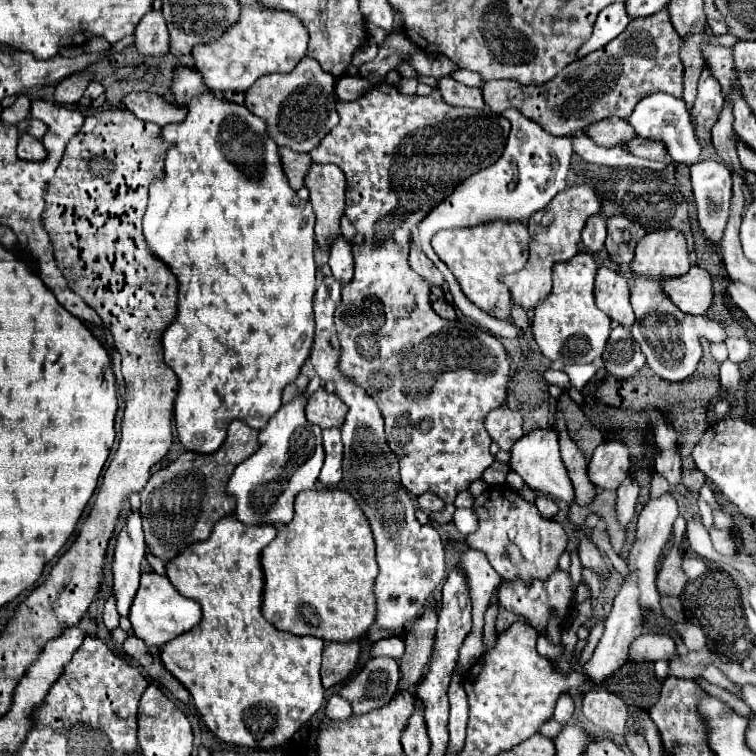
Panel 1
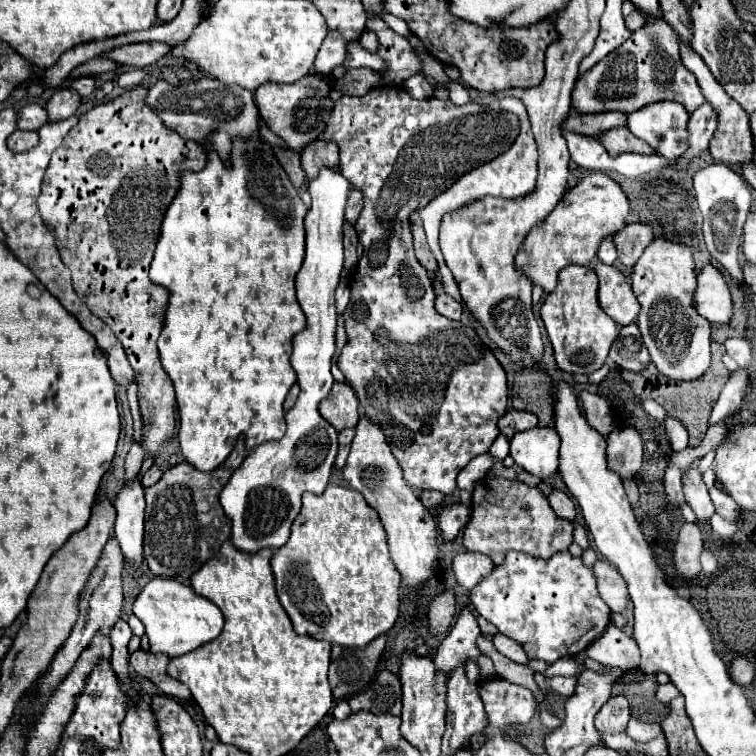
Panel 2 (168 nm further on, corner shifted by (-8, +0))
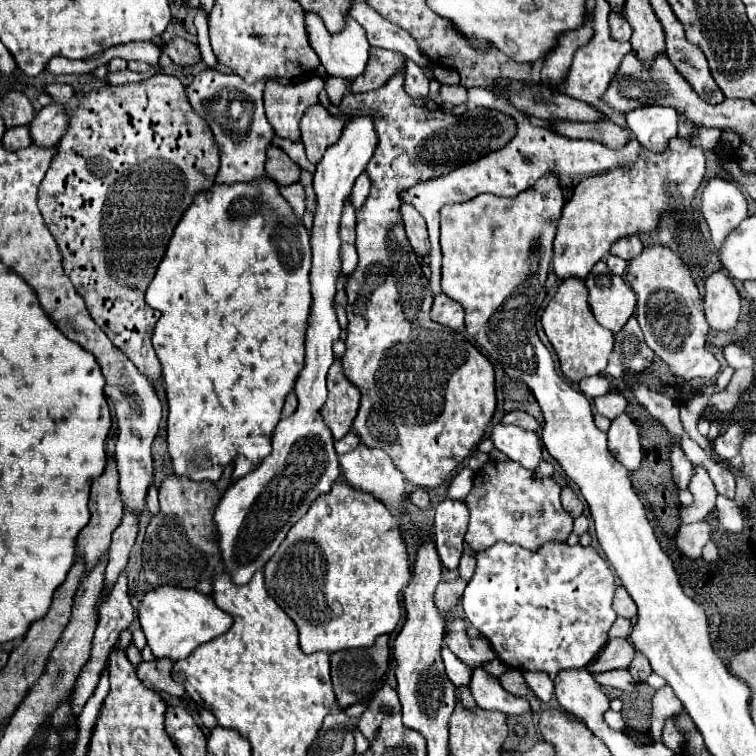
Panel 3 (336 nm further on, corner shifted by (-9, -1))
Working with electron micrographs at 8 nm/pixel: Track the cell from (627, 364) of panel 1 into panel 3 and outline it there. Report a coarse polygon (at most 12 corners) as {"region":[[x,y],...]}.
{"region":[[635,317],[615,335],[615,353],[631,371],[653,361]]}

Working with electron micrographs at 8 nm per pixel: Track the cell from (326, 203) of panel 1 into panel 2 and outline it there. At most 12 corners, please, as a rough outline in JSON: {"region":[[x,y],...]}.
{"region":[[318,138],[300,160],[308,180],[338,166],[338,144]]}

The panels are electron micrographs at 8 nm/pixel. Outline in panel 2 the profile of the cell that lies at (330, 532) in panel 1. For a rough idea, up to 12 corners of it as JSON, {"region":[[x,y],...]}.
{"region":[[352,488],[306,492],[272,556],[298,634],[368,646],[400,574]]}

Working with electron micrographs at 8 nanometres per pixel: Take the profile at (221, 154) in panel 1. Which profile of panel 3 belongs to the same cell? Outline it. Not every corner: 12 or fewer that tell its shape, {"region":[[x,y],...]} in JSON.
{"region":[[213,183],[145,293],[175,475],[271,453],[309,231]]}

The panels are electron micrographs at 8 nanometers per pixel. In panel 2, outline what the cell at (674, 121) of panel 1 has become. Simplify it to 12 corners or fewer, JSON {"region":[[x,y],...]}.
{"region":[[656,102],[628,114],[628,130],[656,154],[688,150],[688,112]]}

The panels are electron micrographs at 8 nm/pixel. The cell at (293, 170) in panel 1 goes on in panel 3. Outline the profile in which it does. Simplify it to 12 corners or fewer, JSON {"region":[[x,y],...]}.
{"region":[[279,147],[267,149],[267,175],[293,185],[301,169]]}

